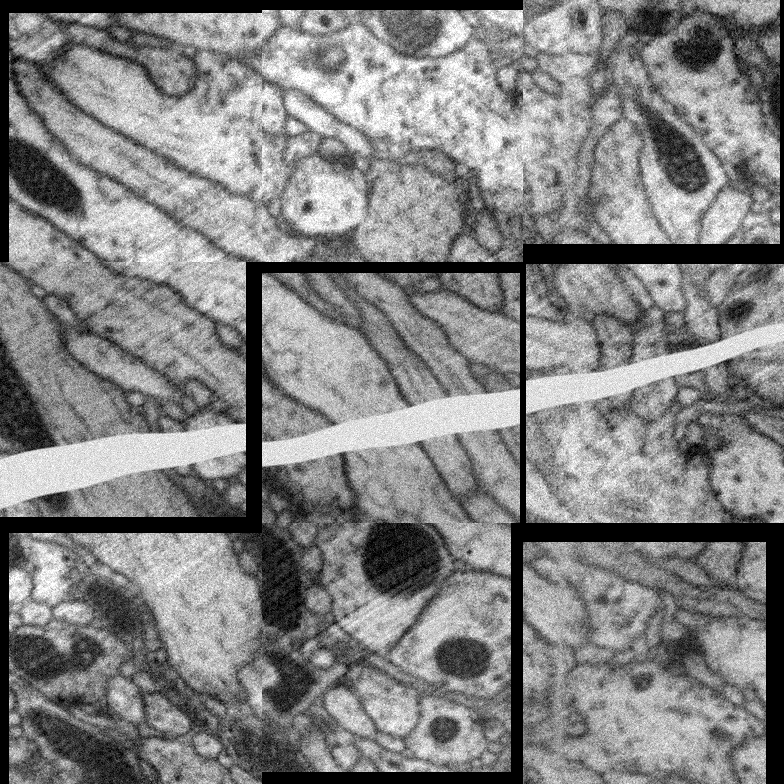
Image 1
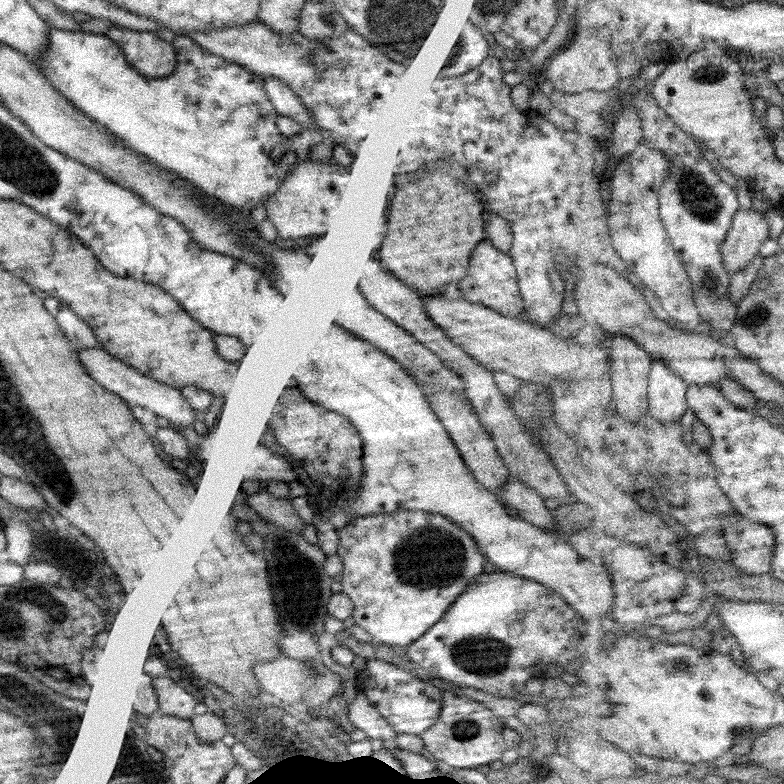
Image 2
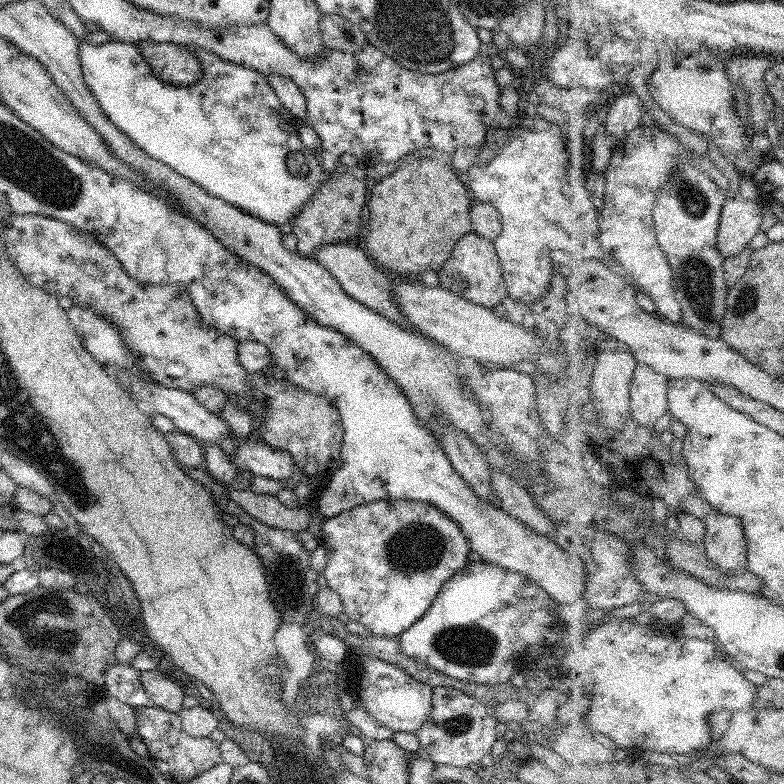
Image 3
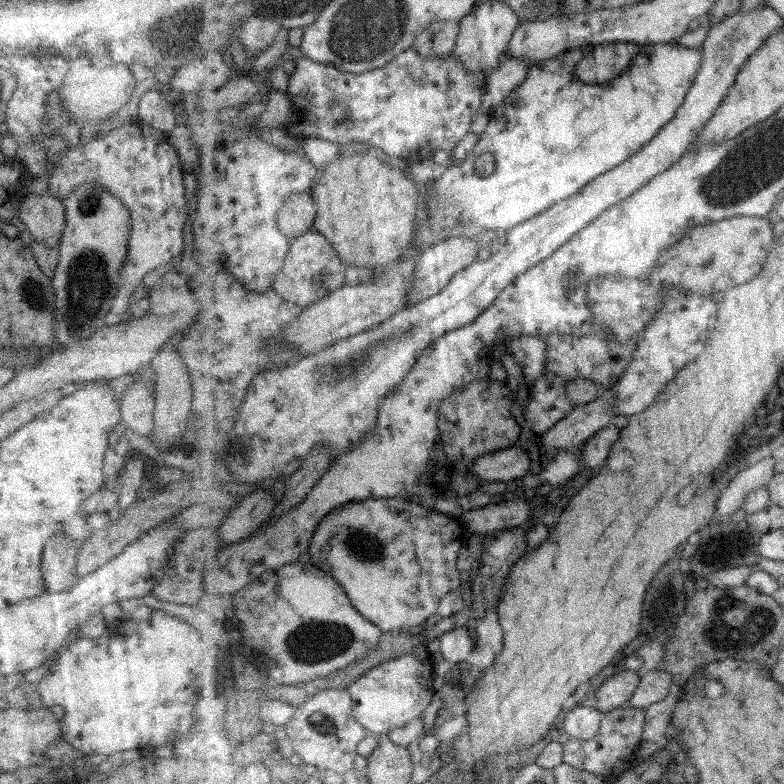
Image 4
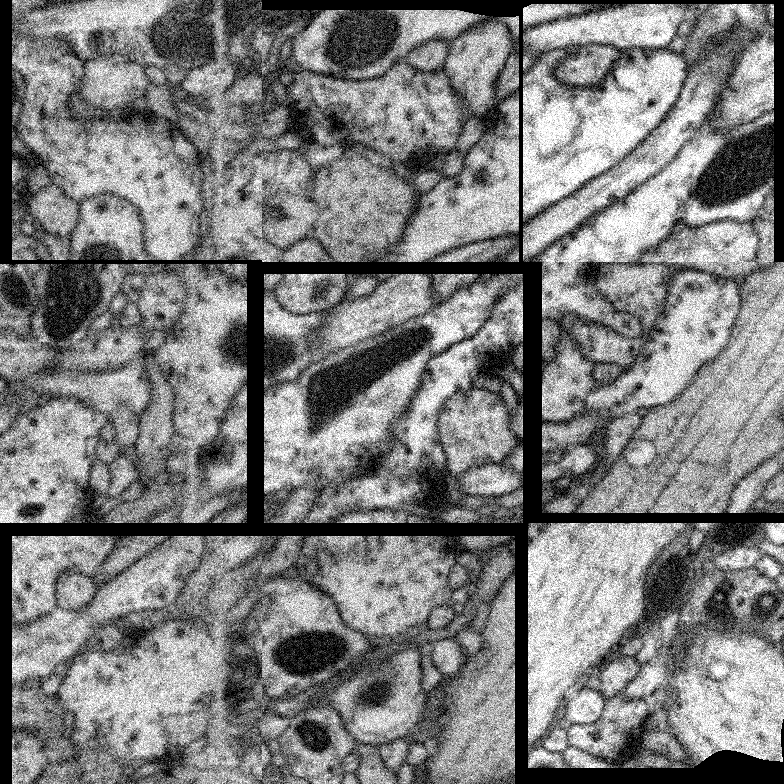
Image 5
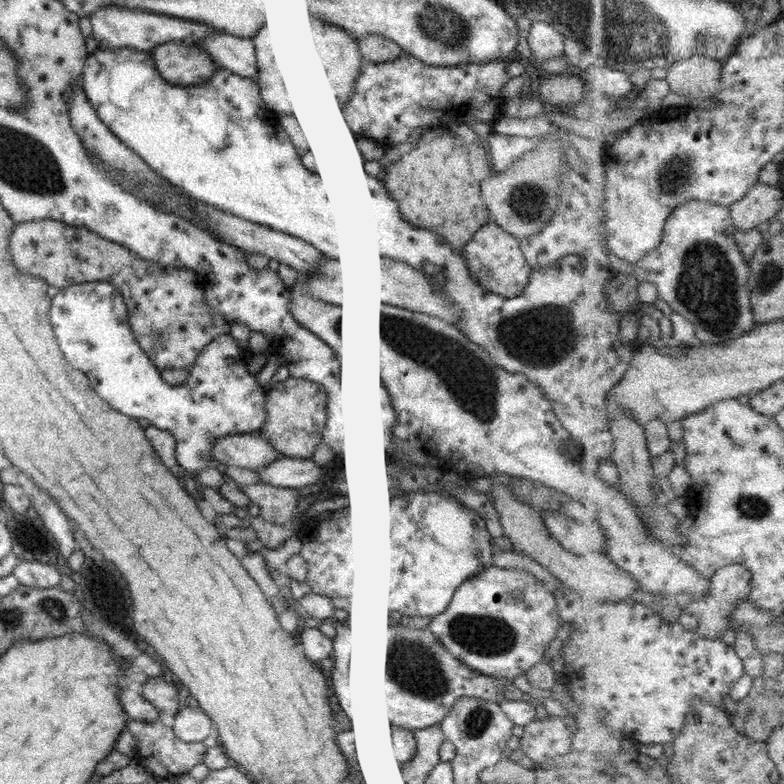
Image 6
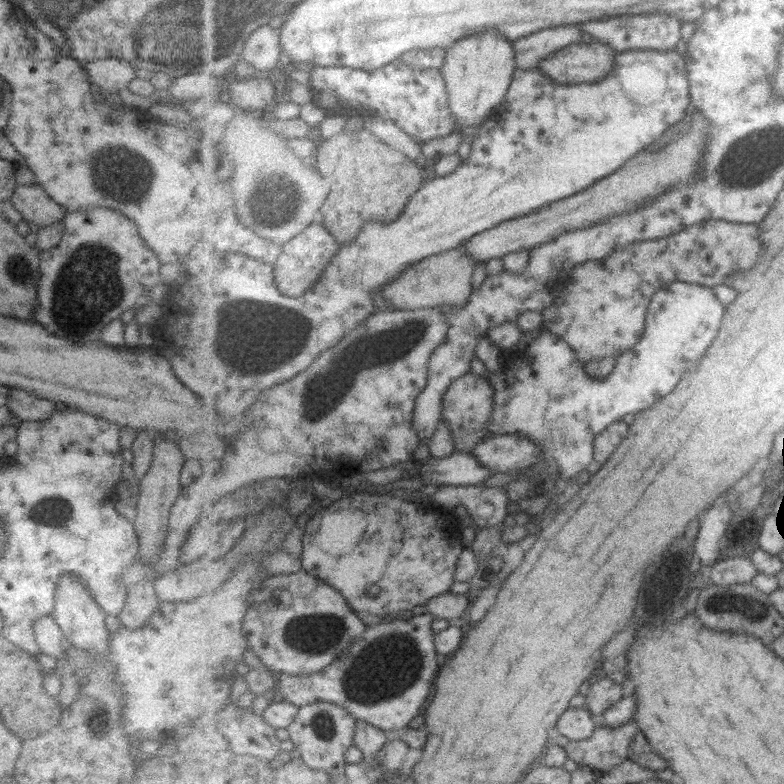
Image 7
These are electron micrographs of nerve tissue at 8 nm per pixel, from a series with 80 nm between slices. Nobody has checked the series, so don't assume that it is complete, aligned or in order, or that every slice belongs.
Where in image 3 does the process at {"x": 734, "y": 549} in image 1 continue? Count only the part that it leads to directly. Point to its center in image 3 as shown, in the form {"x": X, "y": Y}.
{"x": 726, "y": 543}

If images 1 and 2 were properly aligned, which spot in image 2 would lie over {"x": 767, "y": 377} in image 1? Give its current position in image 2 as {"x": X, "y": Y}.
{"x": 779, "y": 374}

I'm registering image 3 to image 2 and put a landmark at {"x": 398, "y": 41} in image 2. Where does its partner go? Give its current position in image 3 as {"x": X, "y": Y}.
{"x": 409, "y": 46}

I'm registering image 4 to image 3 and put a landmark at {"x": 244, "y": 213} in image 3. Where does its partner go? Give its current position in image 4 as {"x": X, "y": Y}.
{"x": 539, "y": 213}

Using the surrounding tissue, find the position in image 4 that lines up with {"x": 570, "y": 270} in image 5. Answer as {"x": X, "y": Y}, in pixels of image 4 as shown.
{"x": 551, "y": 280}

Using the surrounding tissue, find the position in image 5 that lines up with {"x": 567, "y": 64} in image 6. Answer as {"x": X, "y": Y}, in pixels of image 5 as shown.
{"x": 249, "y": 65}

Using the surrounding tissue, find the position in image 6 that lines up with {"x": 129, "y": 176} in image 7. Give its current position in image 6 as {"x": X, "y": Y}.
{"x": 669, "y": 174}

